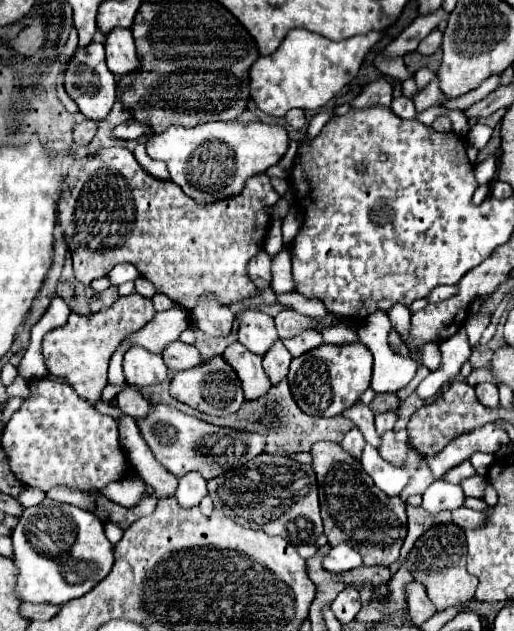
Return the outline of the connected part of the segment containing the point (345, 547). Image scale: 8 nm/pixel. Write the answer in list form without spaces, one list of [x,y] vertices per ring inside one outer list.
[[[339,544],[329,550],[329,554],[323,558],[323,568],[329,572],[345,572],[361,566],[361,554],[353,550],[349,544]]]

